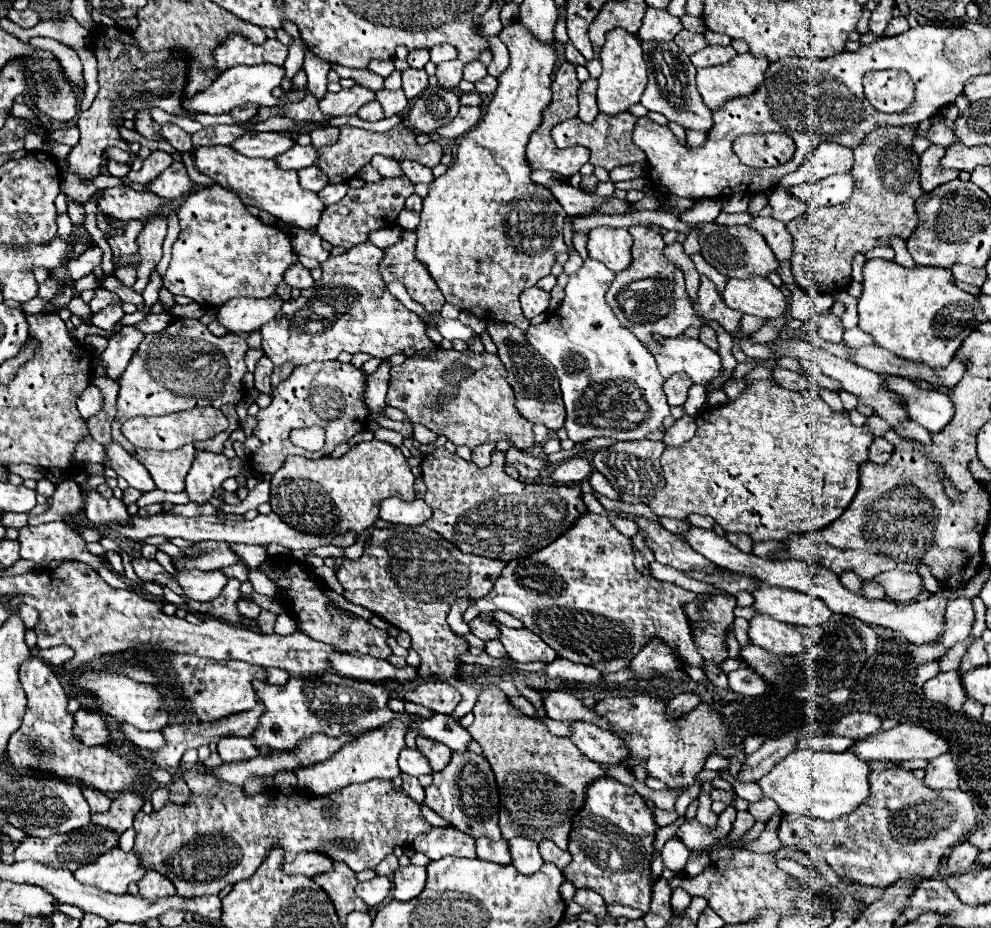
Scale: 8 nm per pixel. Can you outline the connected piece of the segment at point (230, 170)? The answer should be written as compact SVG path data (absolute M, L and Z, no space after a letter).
M231 146L195 148L193 152L195 152L197 170L213 178L219 186L235 192L243 200L243 204L257 206L259 210L267 210L275 218L283 220L285 224L295 224L303 230L311 230L317 226L325 206L321 204L315 192L303 190L299 186L299 178L295 170L283 170L277 166L275 160L241 156L239 152L233 152Z

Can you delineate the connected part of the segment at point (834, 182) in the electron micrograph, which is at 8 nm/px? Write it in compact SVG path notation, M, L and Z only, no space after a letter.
M851 170L837 176L827 176L816 183L805 183L789 187L789 192L811 206L835 206L849 200L853 194L853 174Z

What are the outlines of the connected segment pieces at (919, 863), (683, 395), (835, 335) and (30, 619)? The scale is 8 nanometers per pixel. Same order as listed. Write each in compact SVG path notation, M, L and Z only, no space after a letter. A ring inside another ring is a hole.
M893 768L885 772L871 772L871 796L853 814L837 820L817 820L811 816L783 814L779 826L779 840L783 846L805 850L809 856L821 856L837 872L837 876L849 876L857 884L869 884L869 888L887 888L899 878L911 876L935 876L941 858L957 842L963 842L975 826L975 810L969 794L963 790L929 790L923 780L917 780L913 772ZM867 862L877 872L867 872Z
M679 372L679 374L673 374L665 380L665 394L667 394L667 400L671 406L683 406L685 400L687 400L687 392L691 388L691 380L685 372Z
M825 312L815 322L819 324L819 336L825 342L841 344L841 340L843 340L843 326L841 326L841 320L837 316L833 316L831 312Z
M19 608L19 612L17 612L17 614L21 616L21 620L23 620L23 624L25 624L25 628L27 628L27 630L29 630L29 628L35 628L37 618L39 618L37 610L33 610L33 608Z

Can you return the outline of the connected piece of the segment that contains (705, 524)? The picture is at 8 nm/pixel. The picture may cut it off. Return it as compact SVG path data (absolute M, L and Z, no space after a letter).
M689 514L687 522L691 526L699 526L699 528L713 528L713 524L715 524L715 520L711 516L701 516L701 514Z

